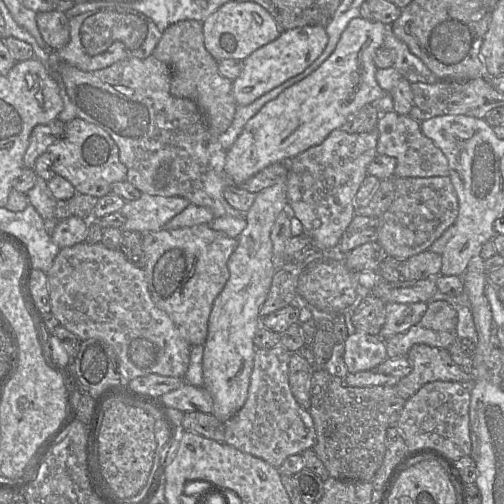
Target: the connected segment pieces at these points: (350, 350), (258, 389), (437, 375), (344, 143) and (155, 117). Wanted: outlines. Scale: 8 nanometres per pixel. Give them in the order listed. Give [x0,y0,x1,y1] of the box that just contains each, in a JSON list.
[[344,331,386,373],[224,345,316,468],[396,344,474,401],[288,127,378,251],[58,54,246,218]]

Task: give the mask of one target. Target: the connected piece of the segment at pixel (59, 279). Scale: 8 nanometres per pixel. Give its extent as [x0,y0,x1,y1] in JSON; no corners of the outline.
[47,242,192,384]

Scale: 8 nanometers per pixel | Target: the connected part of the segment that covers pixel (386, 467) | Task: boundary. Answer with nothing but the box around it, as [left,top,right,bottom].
[371,426,409,493]

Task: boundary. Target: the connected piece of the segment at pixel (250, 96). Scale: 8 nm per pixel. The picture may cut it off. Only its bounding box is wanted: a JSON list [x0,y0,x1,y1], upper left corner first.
[233,26,328,106]

